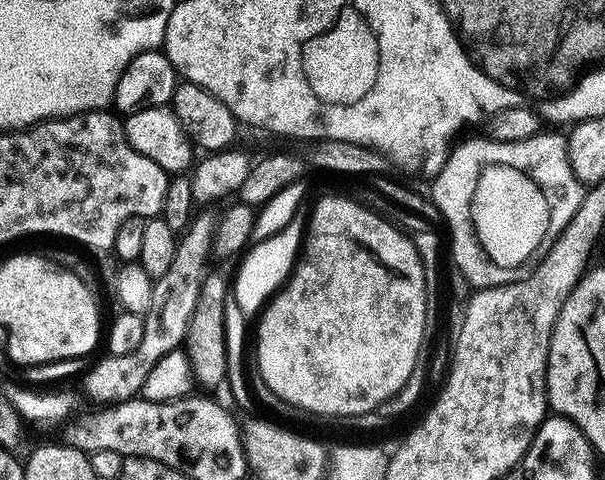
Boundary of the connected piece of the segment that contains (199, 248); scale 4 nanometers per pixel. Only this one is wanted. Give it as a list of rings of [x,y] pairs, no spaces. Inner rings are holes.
[[[202,208],[192,218],[187,229],[180,236],[176,244],[173,262],[169,272],[163,275],[161,285],[165,287],[166,299],[159,310],[159,327],[161,330],[155,332],[150,330],[147,335],[147,343],[139,346],[131,353],[112,355],[106,354],[99,361],[99,376],[101,384],[96,396],[102,398],[105,403],[126,402],[130,398],[136,398],[143,390],[143,385],[154,365],[168,352],[176,350],[186,338],[186,327],[191,321],[192,313],[196,309],[196,303],[200,297],[200,289],[207,281],[207,265],[209,257],[213,254],[216,246],[218,214],[211,211],[212,208]],[[119,379],[119,387],[111,391],[111,383]]]

